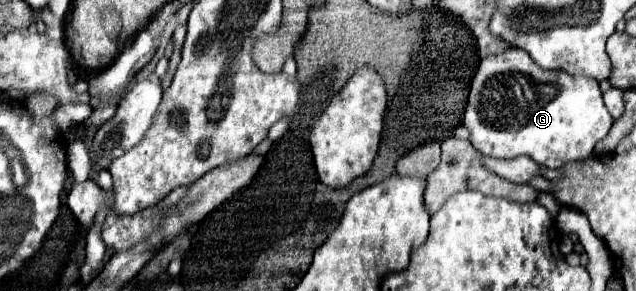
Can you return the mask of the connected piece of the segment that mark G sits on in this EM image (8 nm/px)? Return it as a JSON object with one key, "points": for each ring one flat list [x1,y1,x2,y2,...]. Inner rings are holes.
{"points":[[508,49,482,59,472,79,462,121,470,131,470,143,480,153,498,159,528,155,548,169,560,169,566,161,588,159,594,145,608,135,612,123,598,81,542,69,522,49]]}

